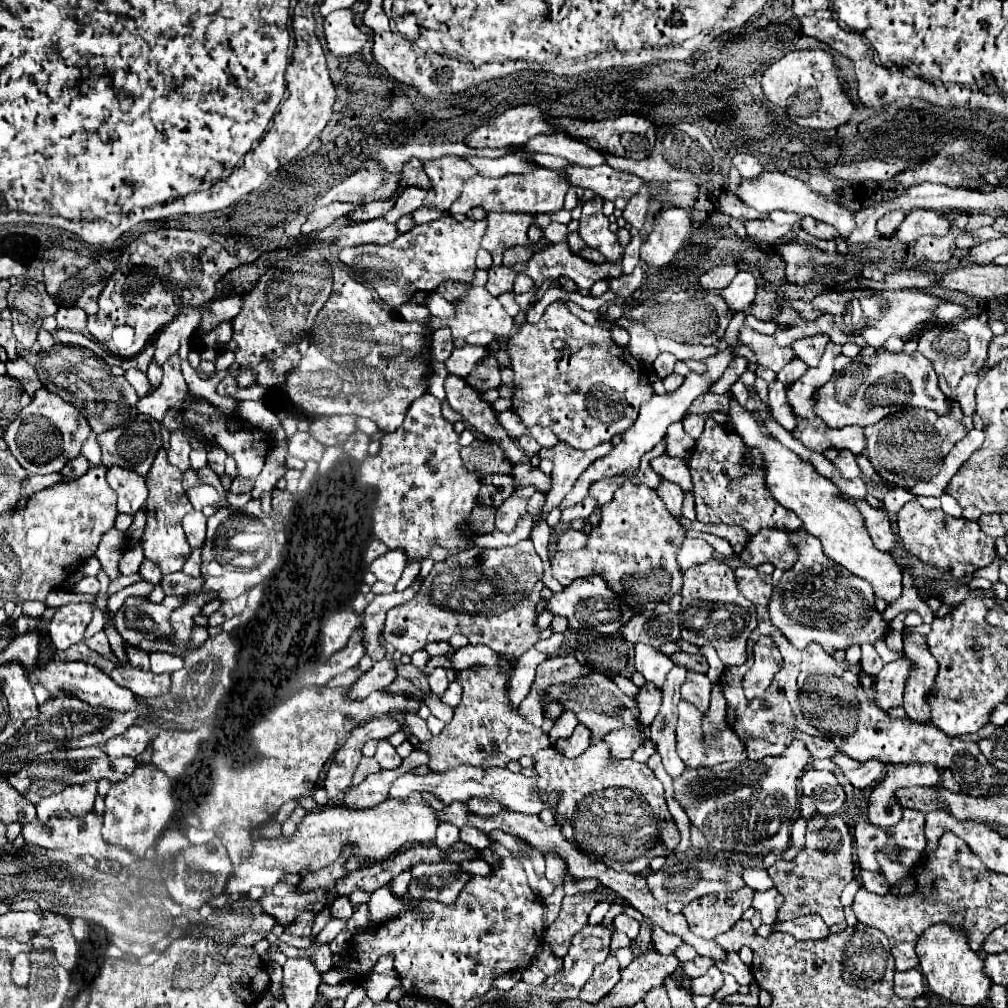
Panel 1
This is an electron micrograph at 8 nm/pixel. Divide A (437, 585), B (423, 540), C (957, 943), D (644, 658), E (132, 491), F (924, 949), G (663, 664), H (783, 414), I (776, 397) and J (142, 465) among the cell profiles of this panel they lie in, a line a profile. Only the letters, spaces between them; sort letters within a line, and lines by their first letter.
A
B
C F
D G
E
H I
J

